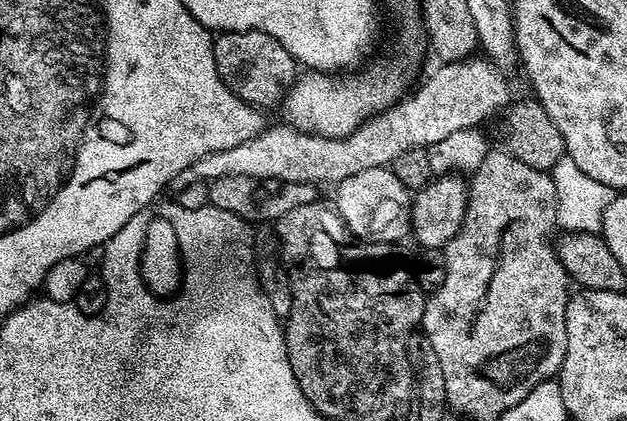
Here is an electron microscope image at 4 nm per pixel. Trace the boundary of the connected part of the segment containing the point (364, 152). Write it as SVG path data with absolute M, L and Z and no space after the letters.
M472 56L455 63L441 64L437 70L428 76L427 80L403 99L397 101L386 112L373 116L367 123L354 128L343 139L327 138L311 132L298 132L293 125L279 124L266 127L264 132L247 142L230 145L227 150L212 151L211 154L199 158L190 167L181 170L172 179L170 191L181 192L187 186L218 180L219 177L243 176L267 182L269 178L285 183L287 181L307 181L323 184L327 182L335 186L362 170L377 169L392 165L393 160L403 154L405 150L429 148L436 143L445 141L448 137L456 137L461 131L480 127L481 122L500 109L506 109L512 101L513 94L506 80L504 71L498 69L494 63L483 56Z

